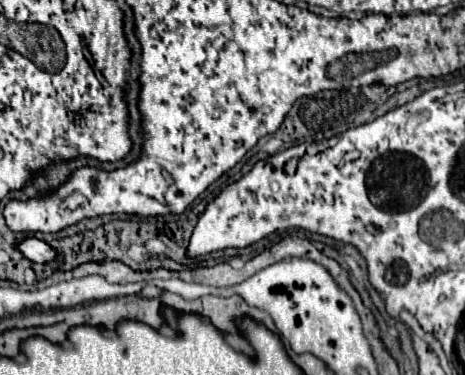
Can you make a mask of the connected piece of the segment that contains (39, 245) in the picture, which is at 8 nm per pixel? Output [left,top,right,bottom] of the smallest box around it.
[18,238,56,264]

